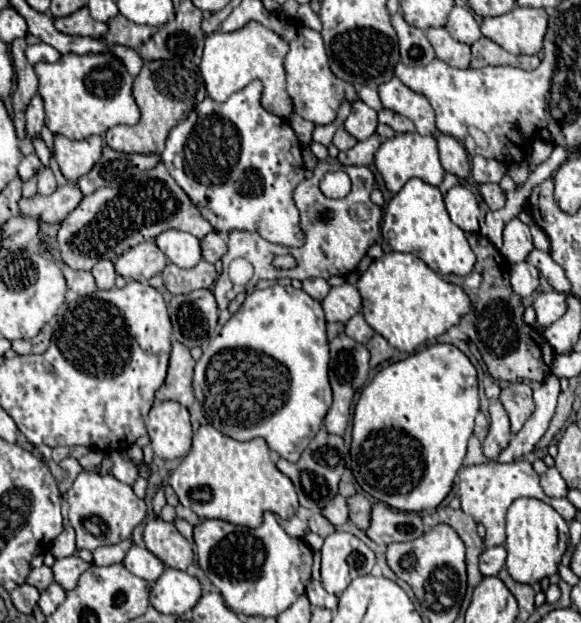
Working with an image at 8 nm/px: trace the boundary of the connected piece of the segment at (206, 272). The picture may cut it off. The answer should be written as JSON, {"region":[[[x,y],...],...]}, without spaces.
{"region":[[[200,261],[192,269],[180,269],[174,263],[168,263],[166,269],[162,271],[164,285],[172,295],[192,293],[196,289],[210,289],[214,285],[216,277],[218,277],[218,273],[216,273],[214,265],[208,261]]]}

